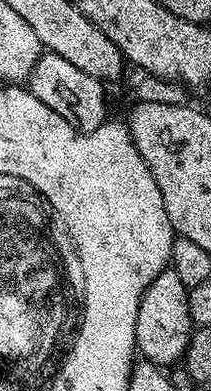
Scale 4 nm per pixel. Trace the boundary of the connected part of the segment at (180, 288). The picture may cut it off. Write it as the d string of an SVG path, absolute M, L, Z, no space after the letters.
M163 270L146 288L142 304L138 304L138 324L136 325L136 348L139 357L161 368L169 368L181 361L188 347L194 329L188 307L189 287L178 280L178 272Z

